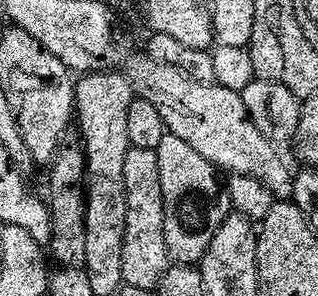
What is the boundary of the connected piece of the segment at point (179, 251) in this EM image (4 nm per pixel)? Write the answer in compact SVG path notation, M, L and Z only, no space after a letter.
M165 131L162 143L158 143L155 151L158 155L158 180L162 183L168 256L182 265L196 265L206 255L220 224L228 218L232 204L216 166L210 163L210 159L202 159L190 143Z

